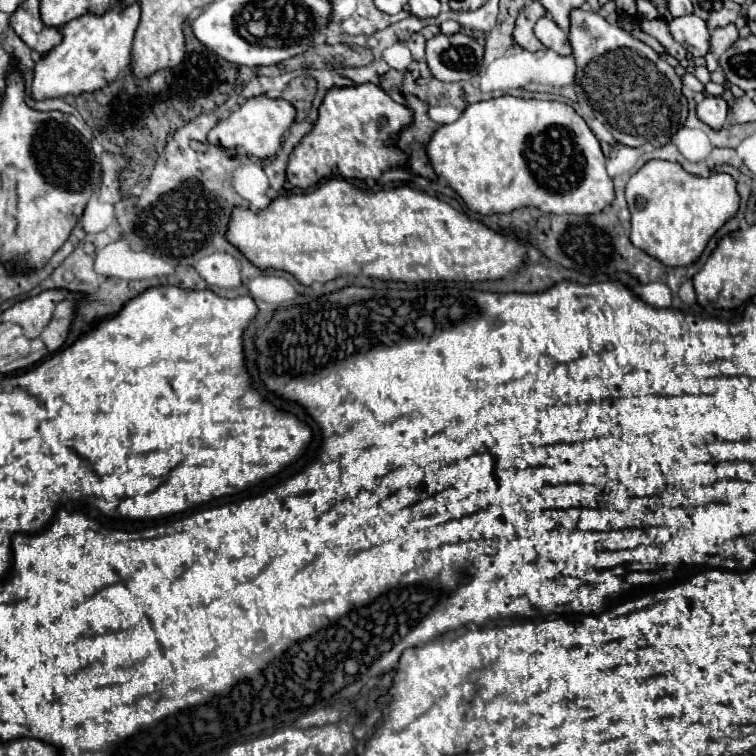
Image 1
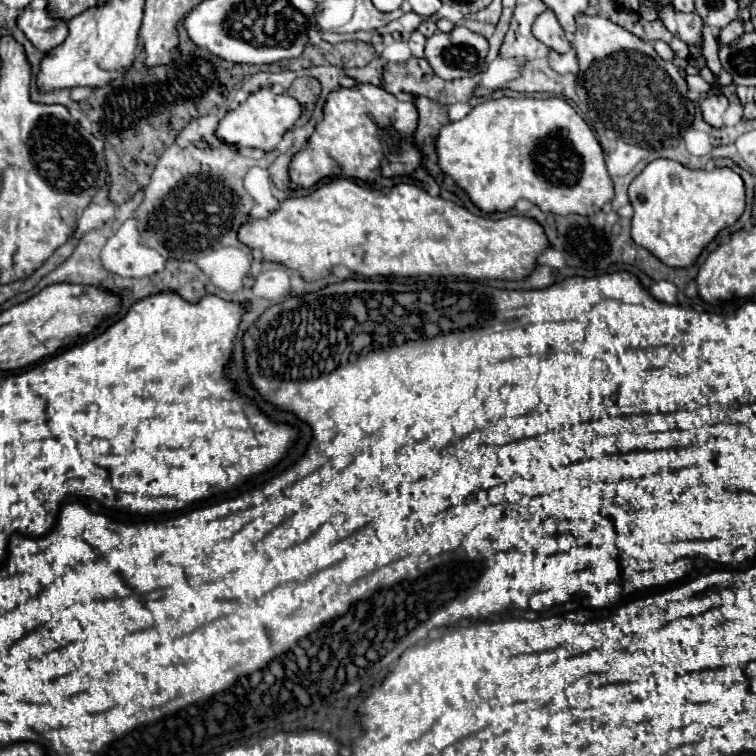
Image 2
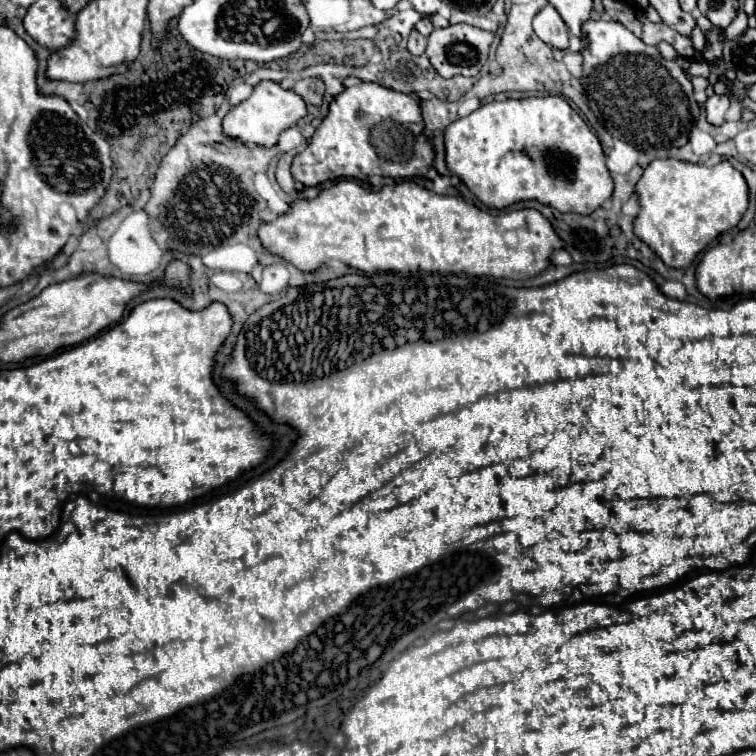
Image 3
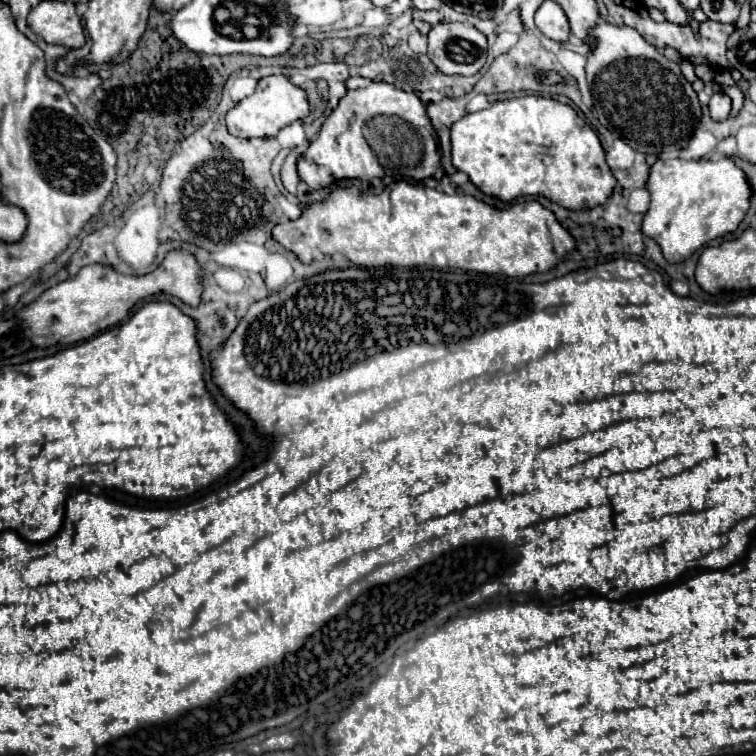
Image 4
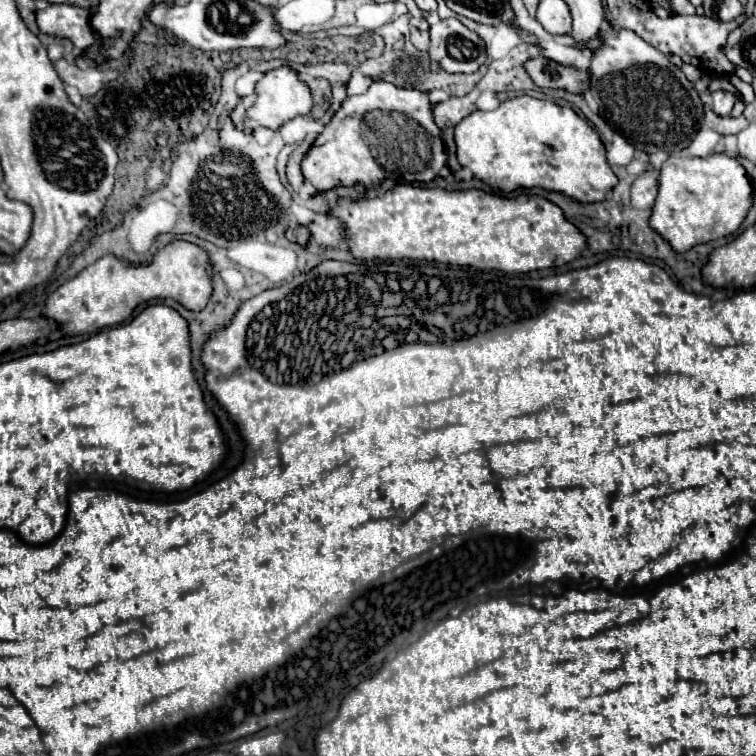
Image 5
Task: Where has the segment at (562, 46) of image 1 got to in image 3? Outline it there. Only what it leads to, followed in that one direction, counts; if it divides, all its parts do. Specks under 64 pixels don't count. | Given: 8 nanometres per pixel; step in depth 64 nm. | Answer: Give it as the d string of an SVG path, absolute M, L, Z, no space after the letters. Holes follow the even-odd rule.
M546 4L534 16L534 32L540 36L540 40L554 48L568 48L568 28L564 20L560 20L560 14L556 12L556 8L552 8L552 4Z

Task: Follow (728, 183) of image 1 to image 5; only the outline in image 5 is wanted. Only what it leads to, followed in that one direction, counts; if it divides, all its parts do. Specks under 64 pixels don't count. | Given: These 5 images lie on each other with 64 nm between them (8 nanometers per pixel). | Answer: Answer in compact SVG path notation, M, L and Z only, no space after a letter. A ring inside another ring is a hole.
M728 154L704 158L670 156L660 170L658 198L650 216L650 226L670 242L676 252L724 238L740 228L752 206L752 182L744 166Z

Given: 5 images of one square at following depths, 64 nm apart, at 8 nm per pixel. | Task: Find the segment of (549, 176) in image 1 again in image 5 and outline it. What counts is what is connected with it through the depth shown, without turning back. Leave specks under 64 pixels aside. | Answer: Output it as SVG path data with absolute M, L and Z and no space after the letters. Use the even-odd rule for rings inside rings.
M518 96L502 102L492 112L476 110L456 124L454 138L458 146L458 162L464 168L470 168L476 178L490 184L492 188L500 188L502 192L512 192L516 188L544 188L564 192L578 202L598 202L604 200L606 192L618 184L598 134L572 108L558 106L548 100Z

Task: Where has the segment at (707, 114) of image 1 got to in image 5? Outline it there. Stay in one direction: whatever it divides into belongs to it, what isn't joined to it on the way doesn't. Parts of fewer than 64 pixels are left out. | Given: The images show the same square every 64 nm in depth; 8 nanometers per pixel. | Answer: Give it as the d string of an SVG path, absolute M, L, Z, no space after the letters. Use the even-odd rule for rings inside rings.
M716 90L712 96L714 96L714 104L712 104L714 112L720 116L730 116L730 112L736 104L736 96L732 92L726 92L726 90Z

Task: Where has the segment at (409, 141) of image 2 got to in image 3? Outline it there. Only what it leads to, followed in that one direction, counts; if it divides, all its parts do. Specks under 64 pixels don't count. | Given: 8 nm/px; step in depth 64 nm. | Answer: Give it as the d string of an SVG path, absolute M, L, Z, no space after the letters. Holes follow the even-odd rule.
M364 82L360 86L346 88L344 94L336 96L330 104L328 116L310 138L308 148L294 158L292 176L304 186L320 186L338 178L367 181L374 175L394 179L420 178L426 176L432 164L434 148L430 138L424 134L420 104L408 94Z

